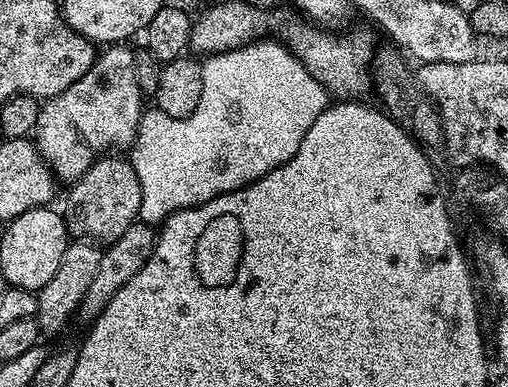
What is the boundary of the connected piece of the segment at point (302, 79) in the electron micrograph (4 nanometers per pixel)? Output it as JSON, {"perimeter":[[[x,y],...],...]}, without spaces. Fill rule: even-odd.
{"perimeter":[[[270,37],[209,56],[202,63],[202,72],[204,90],[200,92],[196,113],[183,119],[173,119],[157,109],[143,110],[138,135],[128,151],[136,177],[140,177],[142,196],[138,219],[141,222],[161,224],[172,213],[198,207],[218,195],[255,183],[272,169],[287,163],[298,152],[304,133],[312,129],[312,121],[316,121],[316,117],[320,117],[328,106],[328,92],[320,81],[285,43]]]}

